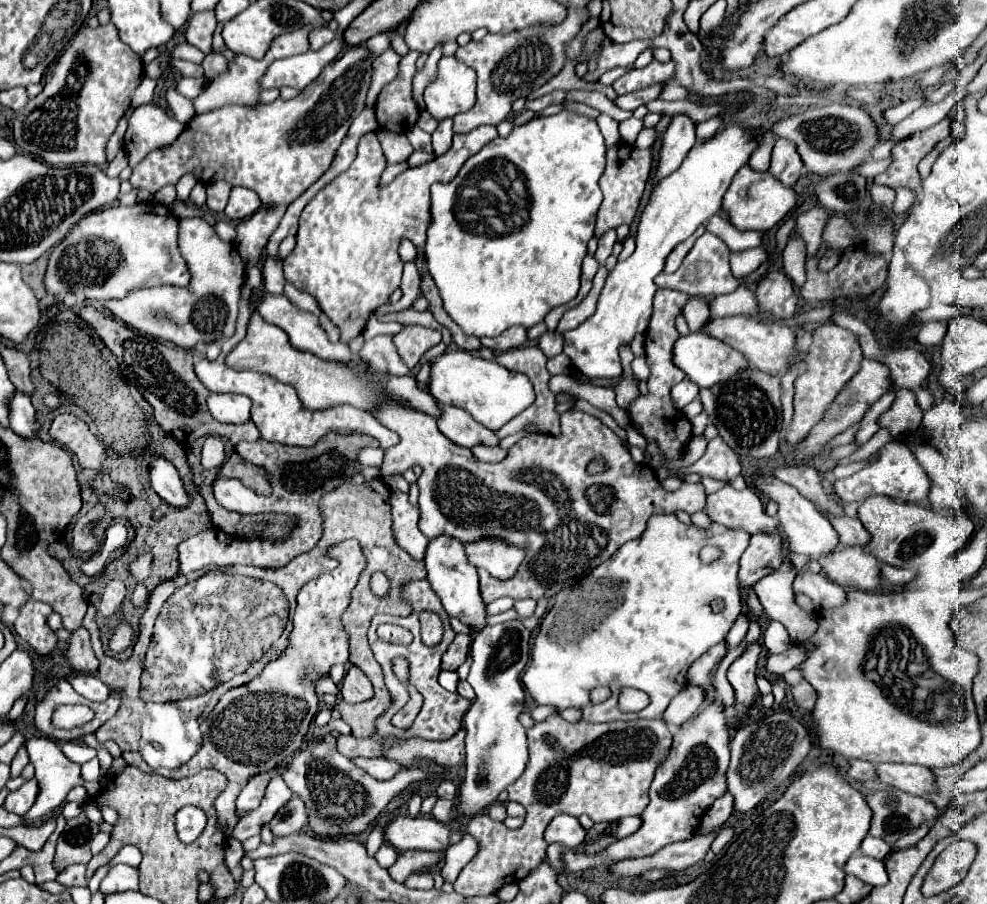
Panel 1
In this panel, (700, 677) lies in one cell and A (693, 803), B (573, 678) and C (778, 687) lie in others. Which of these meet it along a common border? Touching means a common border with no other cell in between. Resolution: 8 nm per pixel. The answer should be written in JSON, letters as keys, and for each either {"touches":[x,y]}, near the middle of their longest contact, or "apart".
{"A":{"touches":[710,703]},"B":{"touches":[698,658]},"C":"apart"}

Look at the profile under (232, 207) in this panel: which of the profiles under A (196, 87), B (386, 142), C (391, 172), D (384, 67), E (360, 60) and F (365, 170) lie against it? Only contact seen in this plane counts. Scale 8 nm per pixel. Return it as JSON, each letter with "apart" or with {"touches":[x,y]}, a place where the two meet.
{"A":"apart","B":"apart","C":"apart","D":"apart","E":{"touches":[250,189]},"F":"apart"}

